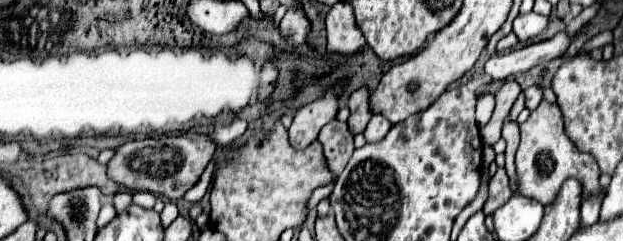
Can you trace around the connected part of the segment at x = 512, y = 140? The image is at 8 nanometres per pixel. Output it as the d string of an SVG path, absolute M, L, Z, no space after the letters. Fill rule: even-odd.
M507 121L503 125L503 139L507 141L507 149L505 149L505 157L507 157L507 175L511 179L511 189L515 189L515 183L513 183L513 177L515 177L515 151L517 151L517 145L519 145L519 123L515 121Z

